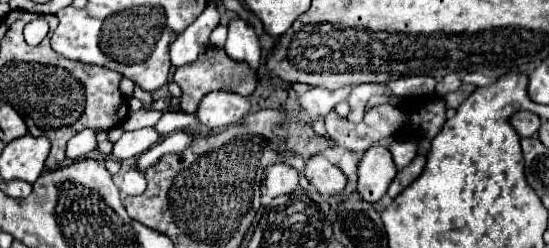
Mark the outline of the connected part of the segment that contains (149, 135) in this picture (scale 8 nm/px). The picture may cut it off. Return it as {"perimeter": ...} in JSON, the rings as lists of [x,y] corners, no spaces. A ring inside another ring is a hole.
{"perimeter":[[[153,127],[137,129],[137,131],[125,131],[121,139],[115,143],[111,157],[115,159],[131,159],[141,153],[145,153],[149,147],[153,147],[161,139],[161,133],[157,133]]]}

